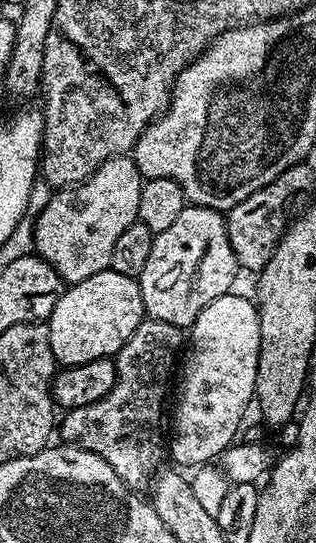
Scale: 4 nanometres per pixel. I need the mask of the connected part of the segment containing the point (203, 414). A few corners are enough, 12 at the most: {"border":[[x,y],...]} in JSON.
{"border":[[239,292],[189,327],[168,454],[221,459],[255,401],[260,316]]}

